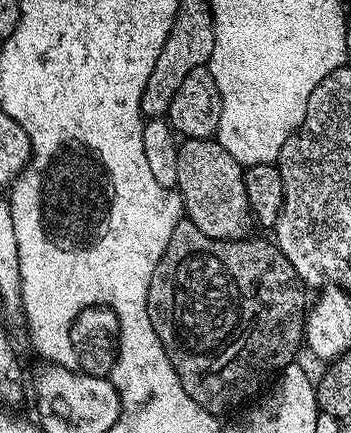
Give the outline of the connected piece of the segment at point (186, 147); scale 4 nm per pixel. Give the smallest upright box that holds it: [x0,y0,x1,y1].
[176,138,252,241]

